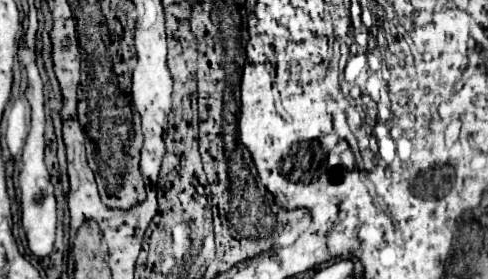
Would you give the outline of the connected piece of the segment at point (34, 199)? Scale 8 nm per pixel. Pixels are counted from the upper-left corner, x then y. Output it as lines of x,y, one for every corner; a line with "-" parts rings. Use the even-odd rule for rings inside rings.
29,131
29,137
23,147
23,169
19,175
21,223
23,223
23,229
27,235
29,249
37,257
51,255
53,241
55,241
55,229
57,229
57,201
55,201
55,191
53,191
51,179
49,179
49,171
43,163
43,149
45,149
43,133

